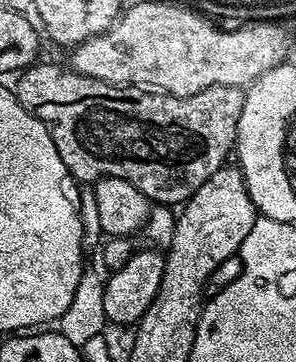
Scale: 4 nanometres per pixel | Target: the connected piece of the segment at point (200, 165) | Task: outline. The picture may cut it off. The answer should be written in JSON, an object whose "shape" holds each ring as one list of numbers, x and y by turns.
{"shape":[[43,62,35,63,33,66,25,69,25,71,21,73,20,79,22,79,22,81,19,82,18,88,16,87,16,95,18,101,20,102,20,106,24,106,24,110,28,110,30,113,32,113,32,115,34,115,35,118,37,118,37,120,41,122,43,127,45,127,47,131,50,132,50,137,52,138,52,142,56,146,56,150,60,154,60,158,62,159,62,161,66,163,67,173,73,176,75,181,83,182,82,180,86,180,89,178,90,172,102,172,98,174,101,174,103,177,106,178,124,180,131,189,139,188,139,190,142,191,143,194,146,195,148,199,154,200,150,202,157,202,159,205,162,206,178,206,181,205,183,201,187,199,187,197,189,197,190,193,193,192,195,188,199,188,199,186,202,183,204,183,207,176,212,175,217,168,223,167,225,160,222,159,224,159,225,156,229,154,229,152,231,155,232,149,235,147,236,141,238,139,238,123,240,122,240,118,242,117,242,107,244,106,244,102,246,101,245,91,243,91,241,87,234,87,232,85,214,84,212,85,212,87,204,88,199,92,197,92,196,94,192,94,191,96,172,96,161,90,147,90,145,87,142,86,123,86,121,84,115,84,108,80,97,80,96,78,92,78,91,76,81,76,78,72,75,72,73,70,67,70,67,72,65,72,64,69,57,68,57,66,54,64,42,64,42,63]]}

